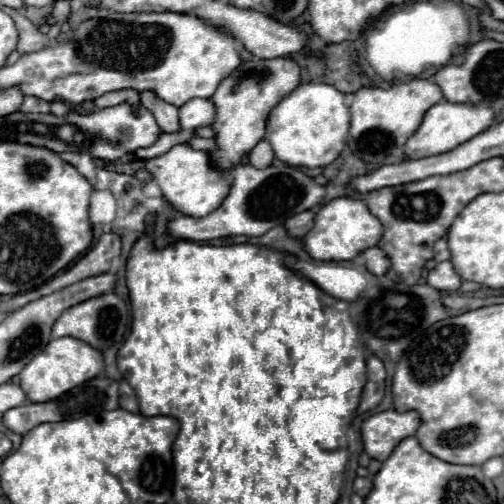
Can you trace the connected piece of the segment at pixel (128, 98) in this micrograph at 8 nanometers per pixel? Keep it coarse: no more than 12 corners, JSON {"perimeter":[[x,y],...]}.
{"perimeter":[[116,90],[94,100],[102,110],[118,104],[138,104],[136,90]]}

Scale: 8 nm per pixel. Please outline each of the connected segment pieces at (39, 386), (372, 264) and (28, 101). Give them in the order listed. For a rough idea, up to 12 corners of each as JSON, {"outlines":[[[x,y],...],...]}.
{"outlines":[[[70,336],[20,372],[30,402],[56,400],[102,370],[102,354]],[[378,246],[364,250],[368,272],[382,276],[390,268]],[[26,96],[20,112],[50,112],[50,102]]]}

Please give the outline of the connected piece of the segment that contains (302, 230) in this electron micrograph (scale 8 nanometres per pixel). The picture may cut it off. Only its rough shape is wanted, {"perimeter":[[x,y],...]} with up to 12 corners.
{"perimeter":[[306,210],[286,220],[292,238],[302,238],[312,228],[314,212]]}

